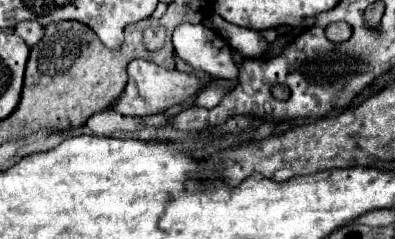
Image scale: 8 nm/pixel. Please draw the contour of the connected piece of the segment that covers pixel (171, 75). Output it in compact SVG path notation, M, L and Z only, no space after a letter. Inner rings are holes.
M144 58L132 60L128 64L128 84L120 98L110 106L110 110L120 112L122 116L150 116L168 110L174 104L184 102L200 88L200 82L194 74L178 72L178 70L166 70L162 66L156 66L154 62L148 62Z

